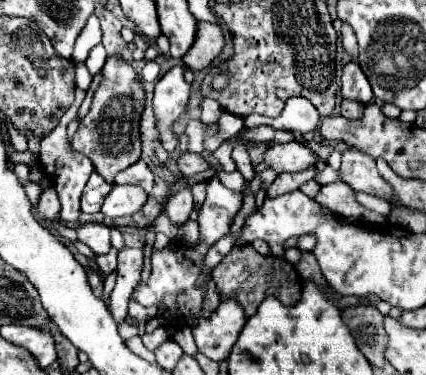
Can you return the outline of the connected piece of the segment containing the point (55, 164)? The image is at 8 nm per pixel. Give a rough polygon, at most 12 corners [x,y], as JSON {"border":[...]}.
{"border":[[85,90],[41,140],[39,162],[61,200],[61,220],[75,222],[91,160],[67,140]]}

